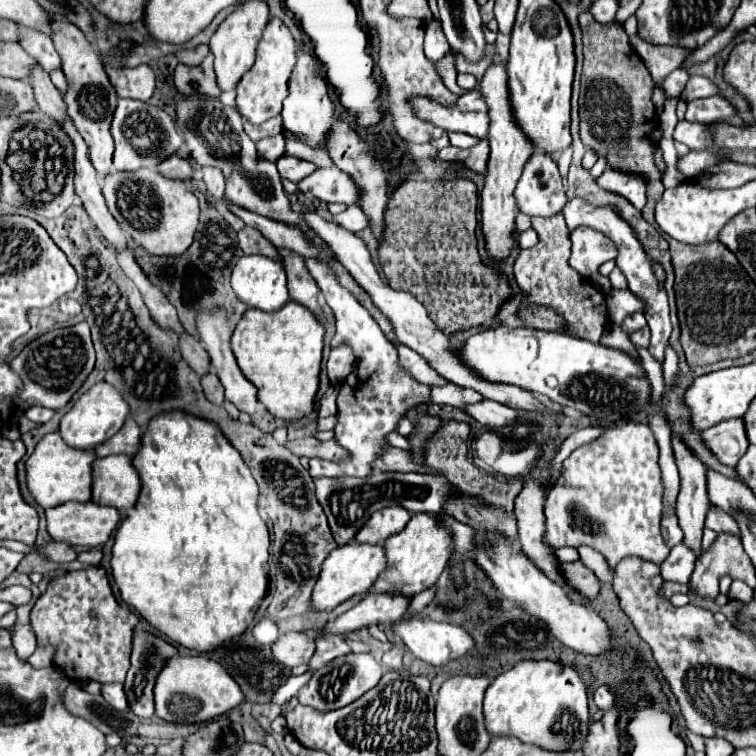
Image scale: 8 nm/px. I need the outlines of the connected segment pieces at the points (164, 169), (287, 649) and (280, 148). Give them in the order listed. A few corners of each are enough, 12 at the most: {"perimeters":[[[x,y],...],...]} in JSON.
{"perimeters":[[[172,155],[158,169],[164,177],[190,183],[192,163]],[[286,633],[272,645],[286,667],[308,665],[314,643]],[[278,135],[258,141],[258,153],[276,161],[286,153]]]}

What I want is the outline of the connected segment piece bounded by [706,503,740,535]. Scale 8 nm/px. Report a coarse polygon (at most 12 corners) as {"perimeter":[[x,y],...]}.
{"perimeter":[[708,507],[706,527],[716,533],[732,531],[740,535],[738,525],[722,507]]}

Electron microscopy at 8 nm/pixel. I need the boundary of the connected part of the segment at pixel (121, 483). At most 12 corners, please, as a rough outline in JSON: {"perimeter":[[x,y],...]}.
{"perimeter":[[130,455],[98,457],[92,501],[130,511],[140,479]]}

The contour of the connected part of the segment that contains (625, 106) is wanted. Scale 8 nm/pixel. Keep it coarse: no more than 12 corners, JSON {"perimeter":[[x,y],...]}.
{"perimeter":[[580,13],[580,137],[664,191],[652,77],[622,25]]}

